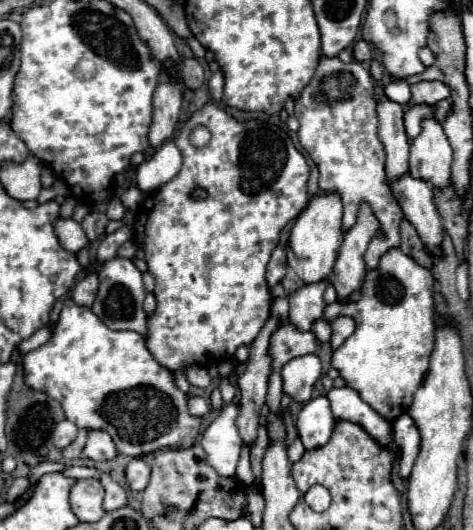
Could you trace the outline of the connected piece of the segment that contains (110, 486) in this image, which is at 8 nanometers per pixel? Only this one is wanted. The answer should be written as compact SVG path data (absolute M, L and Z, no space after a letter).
M104 474L100 478L100 482L102 482L104 490L106 490L106 496L104 496L104 508L106 510L118 510L118 508L122 508L122 506L128 504L128 498L126 498L124 488L120 484L116 484L110 478L110 474Z

